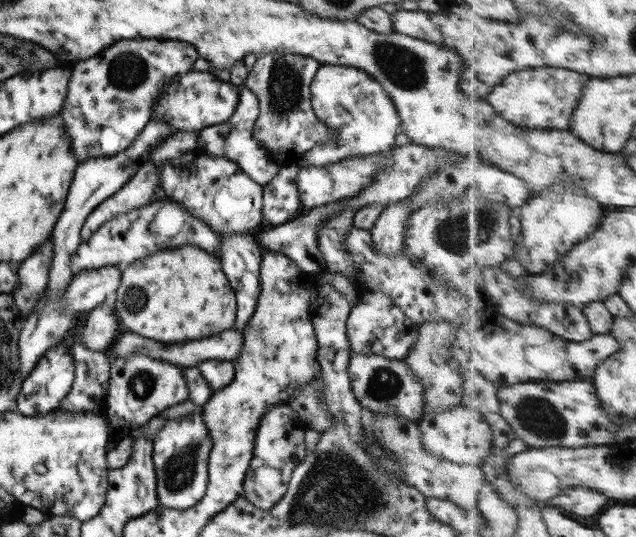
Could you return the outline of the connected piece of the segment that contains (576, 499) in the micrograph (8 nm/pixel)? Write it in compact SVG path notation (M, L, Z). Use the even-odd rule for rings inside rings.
M579 485L561 491L559 497L553 497L548 504L557 506L570 515L577 513L577 515L593 517L593 515L601 513L609 505L609 497L599 493L593 487Z

